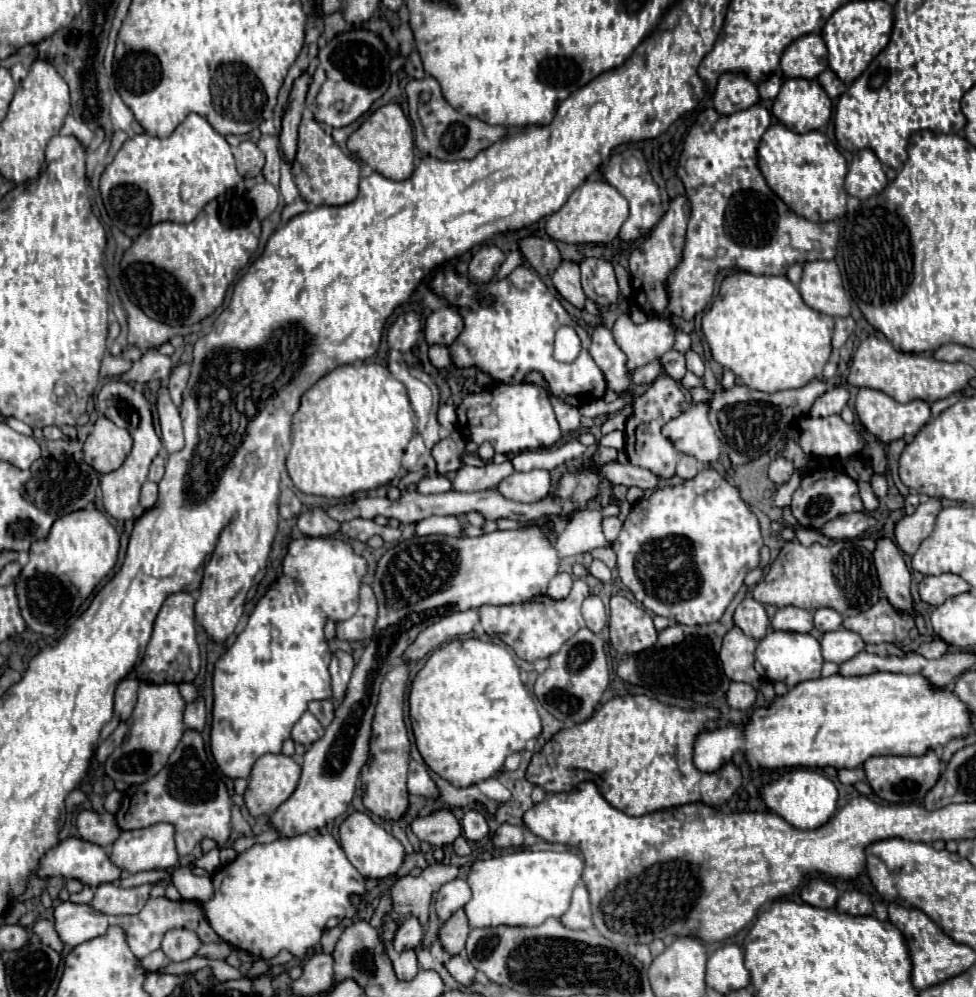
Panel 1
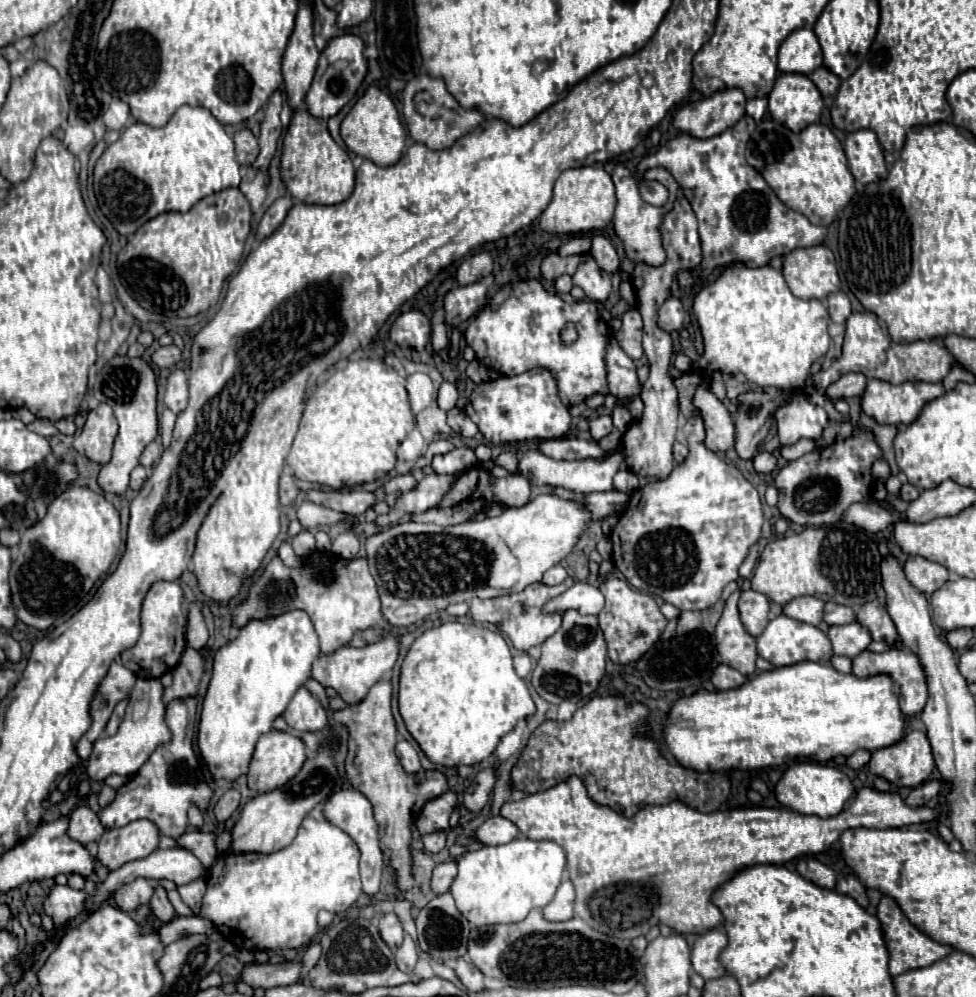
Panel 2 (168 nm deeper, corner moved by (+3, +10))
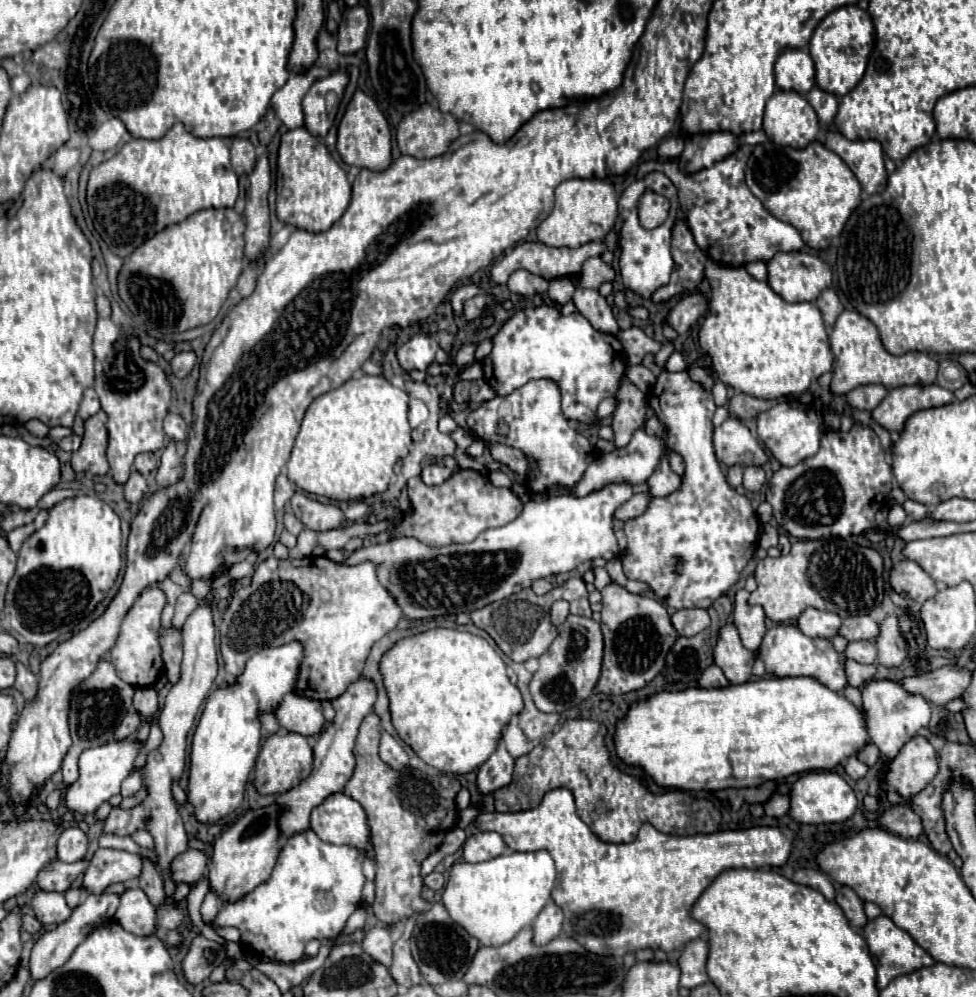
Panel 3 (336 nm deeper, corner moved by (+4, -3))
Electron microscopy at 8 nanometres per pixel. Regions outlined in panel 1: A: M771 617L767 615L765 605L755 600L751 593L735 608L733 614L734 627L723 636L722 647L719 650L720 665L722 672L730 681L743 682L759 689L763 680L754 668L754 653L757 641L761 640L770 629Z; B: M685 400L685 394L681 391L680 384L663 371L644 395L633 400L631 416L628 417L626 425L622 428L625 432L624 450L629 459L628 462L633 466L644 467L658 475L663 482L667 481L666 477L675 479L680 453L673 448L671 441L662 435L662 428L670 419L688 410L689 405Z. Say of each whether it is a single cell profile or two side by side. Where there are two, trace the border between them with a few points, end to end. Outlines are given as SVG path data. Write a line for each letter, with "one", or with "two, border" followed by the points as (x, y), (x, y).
A: two, border (734, 626), (738, 626), (756, 641)
B: one

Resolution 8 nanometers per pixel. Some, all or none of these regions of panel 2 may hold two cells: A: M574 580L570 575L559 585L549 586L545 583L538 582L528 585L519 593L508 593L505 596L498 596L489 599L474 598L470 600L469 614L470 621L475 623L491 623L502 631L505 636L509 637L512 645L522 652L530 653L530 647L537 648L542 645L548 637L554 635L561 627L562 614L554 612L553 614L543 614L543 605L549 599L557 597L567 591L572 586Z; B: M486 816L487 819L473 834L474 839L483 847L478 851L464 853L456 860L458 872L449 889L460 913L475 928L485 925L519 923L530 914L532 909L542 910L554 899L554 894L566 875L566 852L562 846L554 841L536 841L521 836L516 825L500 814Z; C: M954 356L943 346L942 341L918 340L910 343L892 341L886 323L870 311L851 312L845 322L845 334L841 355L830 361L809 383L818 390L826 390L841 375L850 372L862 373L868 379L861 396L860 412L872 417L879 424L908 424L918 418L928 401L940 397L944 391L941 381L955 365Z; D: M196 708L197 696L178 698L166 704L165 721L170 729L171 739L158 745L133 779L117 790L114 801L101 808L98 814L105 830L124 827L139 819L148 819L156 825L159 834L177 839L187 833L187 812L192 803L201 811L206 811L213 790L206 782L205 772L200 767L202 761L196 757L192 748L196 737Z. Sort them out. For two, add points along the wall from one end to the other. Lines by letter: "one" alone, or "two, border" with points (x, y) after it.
A: one
B: two, border (519, 835), (504, 844), (483, 846)
C: two, border (868, 380), (870, 378), (880, 378), (894, 384), (906, 380), (940, 382)
D: one

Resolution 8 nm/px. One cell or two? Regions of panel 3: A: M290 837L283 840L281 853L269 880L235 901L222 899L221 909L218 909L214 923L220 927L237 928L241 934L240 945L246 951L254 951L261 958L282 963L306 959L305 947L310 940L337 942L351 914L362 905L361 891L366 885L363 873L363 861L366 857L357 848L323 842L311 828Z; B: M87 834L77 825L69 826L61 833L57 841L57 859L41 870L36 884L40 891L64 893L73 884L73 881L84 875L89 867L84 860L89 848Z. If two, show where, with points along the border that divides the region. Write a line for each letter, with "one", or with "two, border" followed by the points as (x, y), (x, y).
A: one
B: two, border (57, 859), (68, 862), (82, 859)

